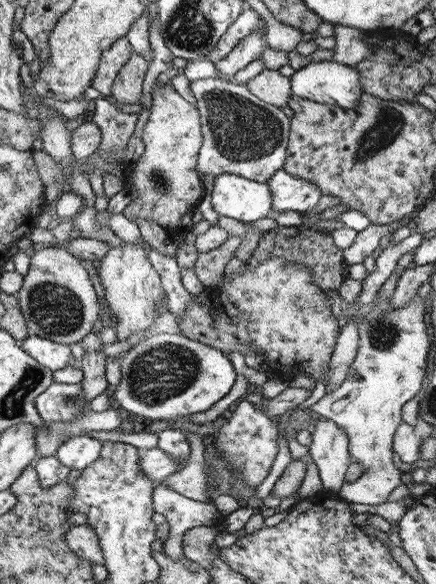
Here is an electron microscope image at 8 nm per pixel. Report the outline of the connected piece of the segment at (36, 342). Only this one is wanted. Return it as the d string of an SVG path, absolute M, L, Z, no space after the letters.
M36 334L19 342L23 351L53 372L64 369L73 357L70 345L54 343Z

